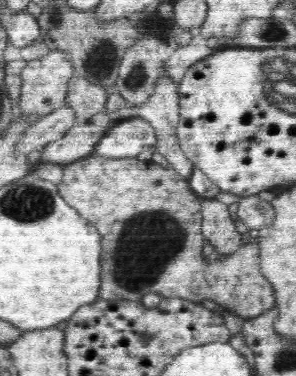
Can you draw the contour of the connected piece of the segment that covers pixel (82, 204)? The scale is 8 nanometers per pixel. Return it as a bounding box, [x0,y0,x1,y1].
[57,155,275,319]

